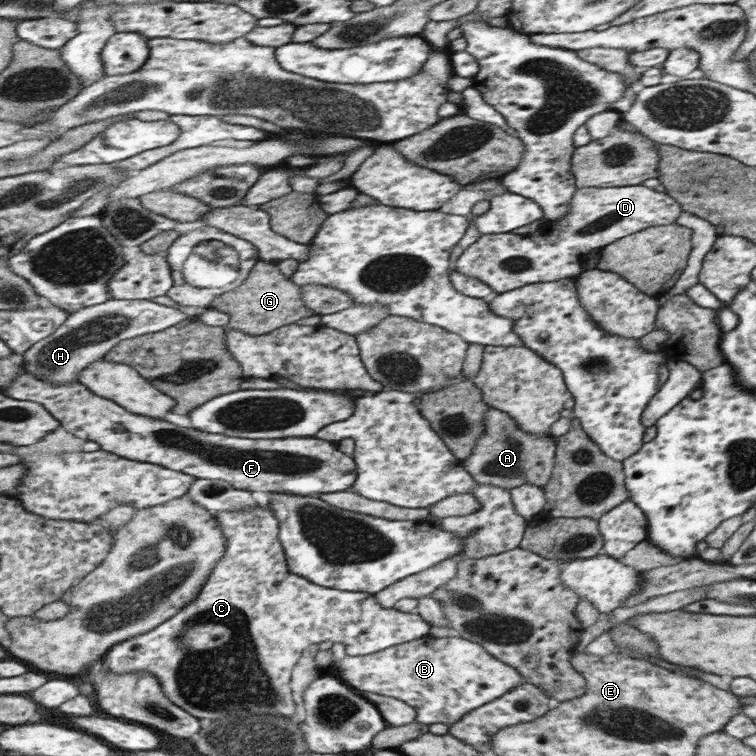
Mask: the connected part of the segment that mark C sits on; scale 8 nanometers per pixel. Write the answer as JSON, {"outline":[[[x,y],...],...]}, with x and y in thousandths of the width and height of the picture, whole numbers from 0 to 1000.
{"outline":[[[360,668],[288,677],[291,696],[302,712],[302,729],[280,755],[280,763],[267,779],[265,790],[198,839],[155,852],[142,864],[138,881],[153,892],[204,892],[212,897],[220,921],[262,950],[288,952],[296,944],[315,942],[317,947],[365,944],[384,952],[392,947],[384,892],[401,858],[426,849],[450,849],[463,866],[484,868],[566,840],[570,825],[552,810],[538,811],[521,803],[505,803],[493,786],[421,775],[384,755],[378,733],[370,722],[370,690]]]}

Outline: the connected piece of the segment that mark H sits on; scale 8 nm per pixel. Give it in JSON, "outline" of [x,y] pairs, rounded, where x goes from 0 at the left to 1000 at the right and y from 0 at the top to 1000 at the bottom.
{"outline":[[[146,397],[135,403],[111,407],[95,414],[86,429],[65,447],[45,455],[32,470],[36,489],[61,505],[77,511],[103,505],[116,484],[132,478],[161,451],[192,446],[193,442],[214,440],[255,423],[253,418],[228,405],[214,405],[201,397]]]}

